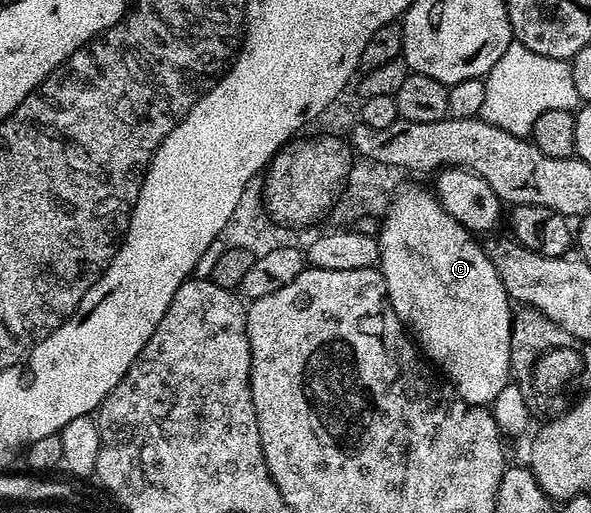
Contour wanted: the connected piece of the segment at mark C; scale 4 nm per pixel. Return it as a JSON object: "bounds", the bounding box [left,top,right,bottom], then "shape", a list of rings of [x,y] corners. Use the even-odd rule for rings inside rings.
{"bounds":[377,187,513,406],"shape":[[[430,187],[403,188],[396,196],[394,193],[382,213],[382,220],[383,225],[377,231],[377,267],[385,278],[389,302],[397,318],[413,337],[422,355],[447,375],[458,399],[464,400],[466,404],[491,406],[512,379],[513,301],[507,295],[497,270],[493,270],[493,262],[489,262],[482,243],[445,211]]]}

